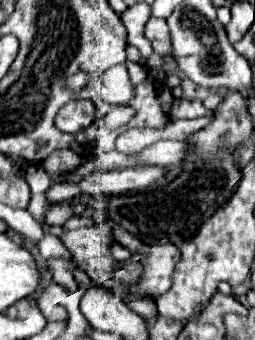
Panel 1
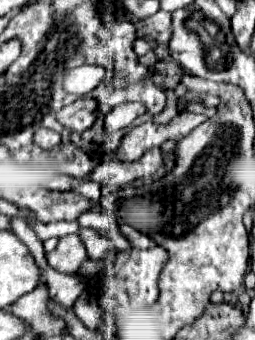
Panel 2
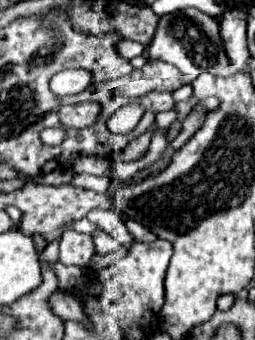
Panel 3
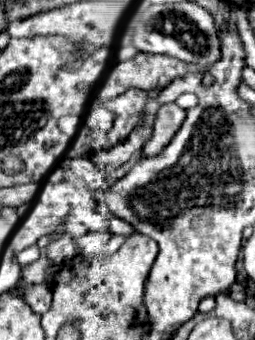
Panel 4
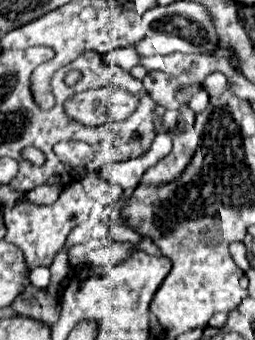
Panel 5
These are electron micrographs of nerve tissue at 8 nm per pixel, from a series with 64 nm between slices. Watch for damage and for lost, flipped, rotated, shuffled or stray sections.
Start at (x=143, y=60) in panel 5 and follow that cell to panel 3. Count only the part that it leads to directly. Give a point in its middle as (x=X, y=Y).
(x=190, y=40)

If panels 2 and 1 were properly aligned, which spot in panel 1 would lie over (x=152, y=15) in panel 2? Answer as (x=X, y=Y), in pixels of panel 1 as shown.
(x=144, y=20)

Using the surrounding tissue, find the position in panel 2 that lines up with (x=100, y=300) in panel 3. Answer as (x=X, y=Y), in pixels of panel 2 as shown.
(x=91, y=302)

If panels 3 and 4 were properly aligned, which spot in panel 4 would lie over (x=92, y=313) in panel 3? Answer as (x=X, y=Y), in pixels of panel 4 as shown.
(x=74, y=310)

